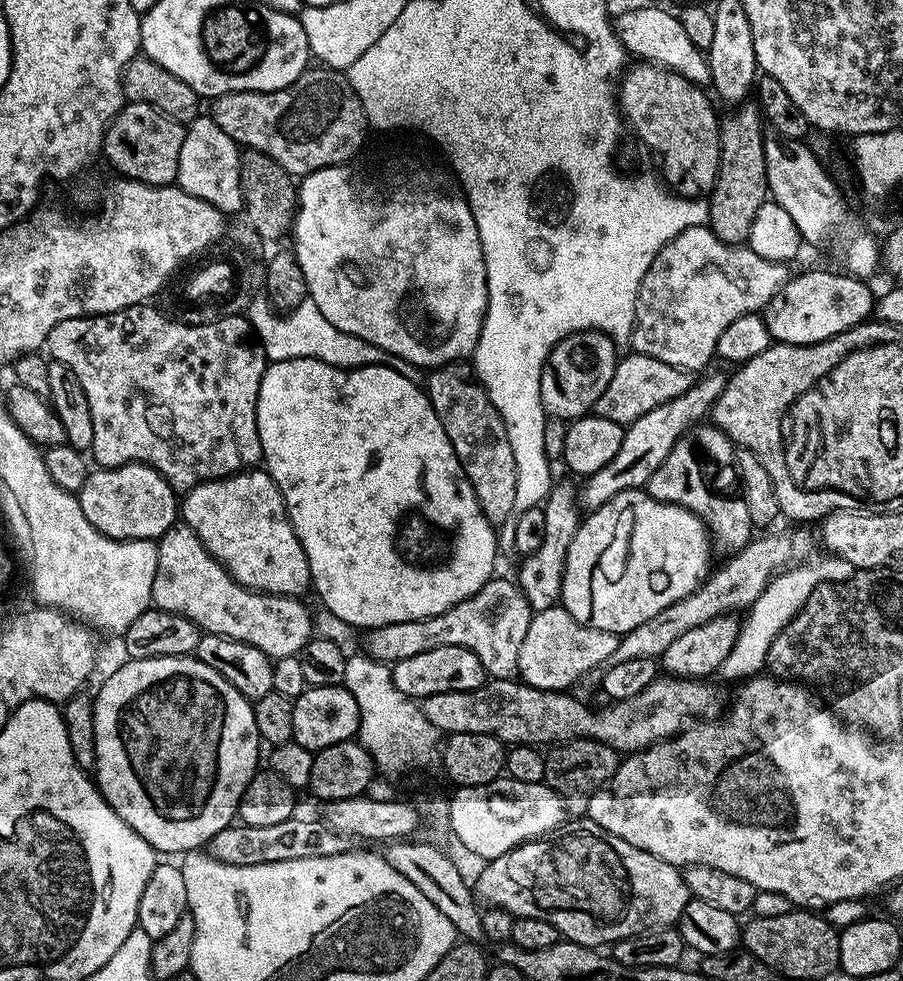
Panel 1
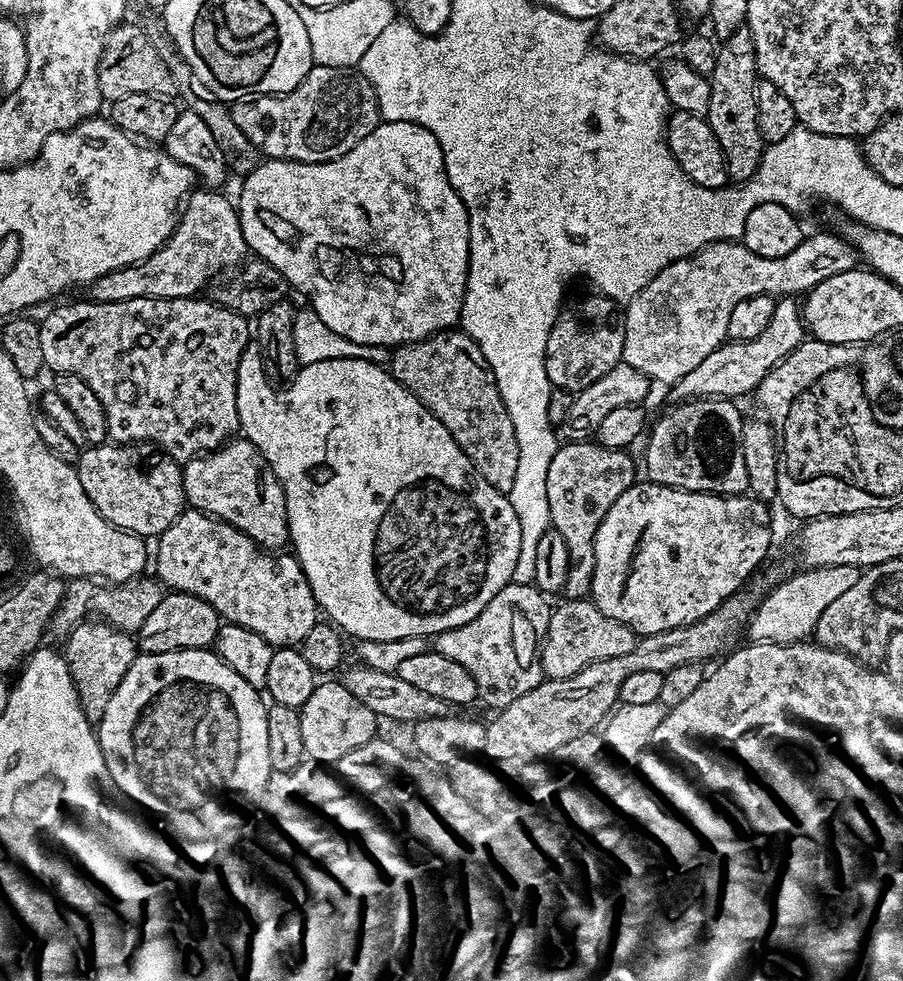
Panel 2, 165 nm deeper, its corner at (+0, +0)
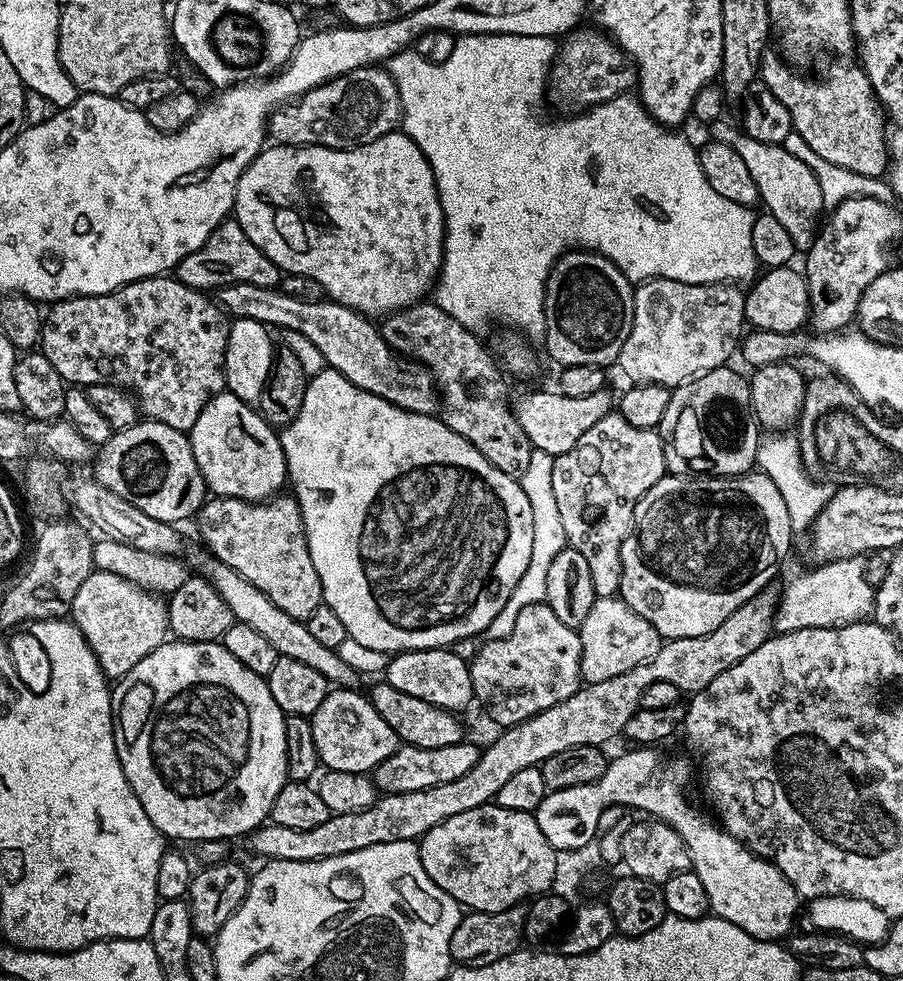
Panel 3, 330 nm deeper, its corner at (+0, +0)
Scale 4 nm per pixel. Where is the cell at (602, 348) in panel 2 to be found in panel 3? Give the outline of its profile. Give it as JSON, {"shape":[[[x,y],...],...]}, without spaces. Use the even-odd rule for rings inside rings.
{"shape":[[[573,250],[559,256],[544,287],[542,343],[549,358],[566,368],[615,365],[630,334],[635,297],[633,281],[627,280],[601,252]]]}

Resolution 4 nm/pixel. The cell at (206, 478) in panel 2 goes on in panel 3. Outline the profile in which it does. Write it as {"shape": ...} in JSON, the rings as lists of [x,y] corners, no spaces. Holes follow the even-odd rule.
{"shape":[[[225,390],[218,393],[217,396],[212,397],[212,401],[202,410],[202,414],[198,414],[198,422],[194,422],[192,431],[188,433],[188,440],[192,443],[194,462],[198,462],[198,470],[204,479],[204,487],[212,496],[229,496],[230,498],[238,498],[239,500],[247,500],[249,502],[263,502],[277,495],[283,489],[280,487],[285,487],[288,479],[288,467],[286,466],[286,458],[280,445],[277,429],[273,428],[271,424],[268,424],[253,405],[242,402],[230,391]]]}

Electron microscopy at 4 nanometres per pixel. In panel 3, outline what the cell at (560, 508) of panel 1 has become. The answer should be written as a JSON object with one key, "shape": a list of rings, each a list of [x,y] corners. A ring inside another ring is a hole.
{"shape":[[[613,410],[598,418],[574,450],[555,457],[550,467],[567,547],[586,558],[597,597],[616,596],[622,574],[620,551],[633,529],[636,503],[666,475],[664,440],[657,429],[630,426]]]}

